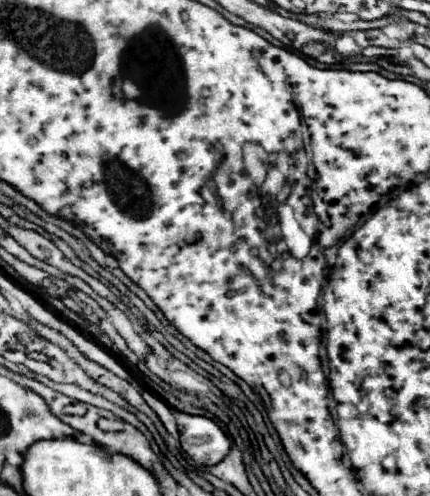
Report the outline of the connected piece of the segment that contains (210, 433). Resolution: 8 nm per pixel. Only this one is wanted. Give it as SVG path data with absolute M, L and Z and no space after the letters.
M174 410L174 416L178 422L180 444L196 464L214 466L226 458L230 440L214 420L206 416L184 414L178 410Z

